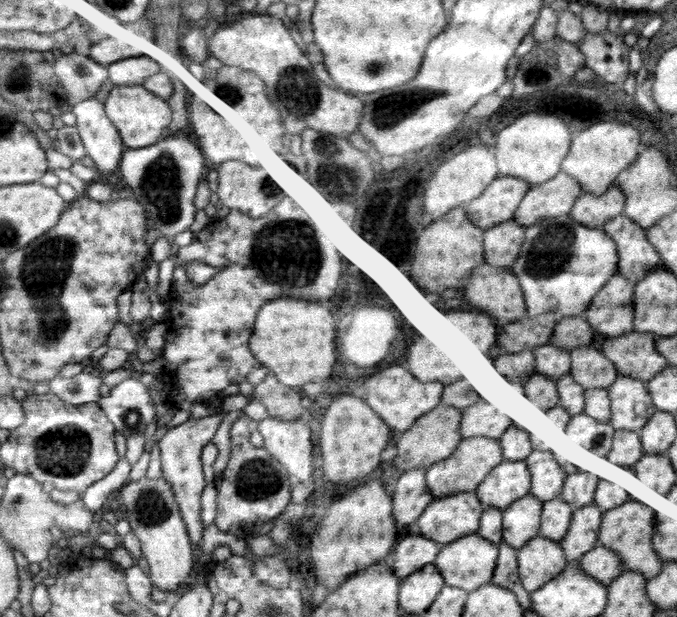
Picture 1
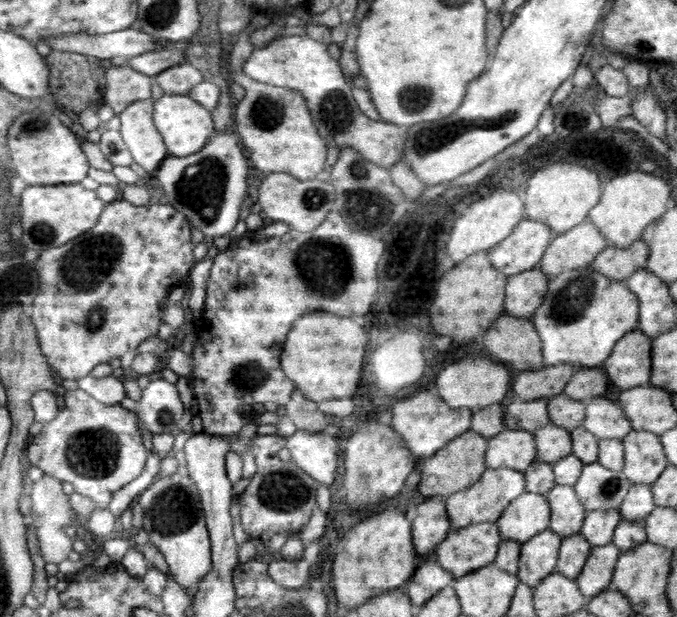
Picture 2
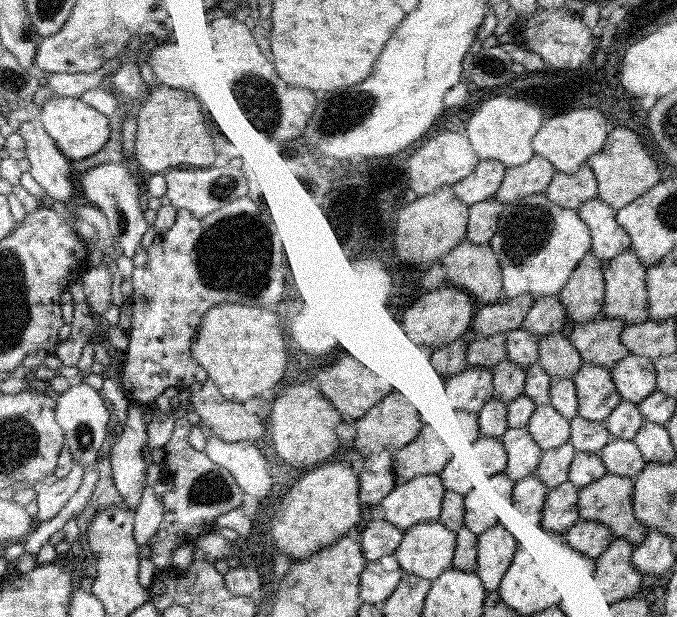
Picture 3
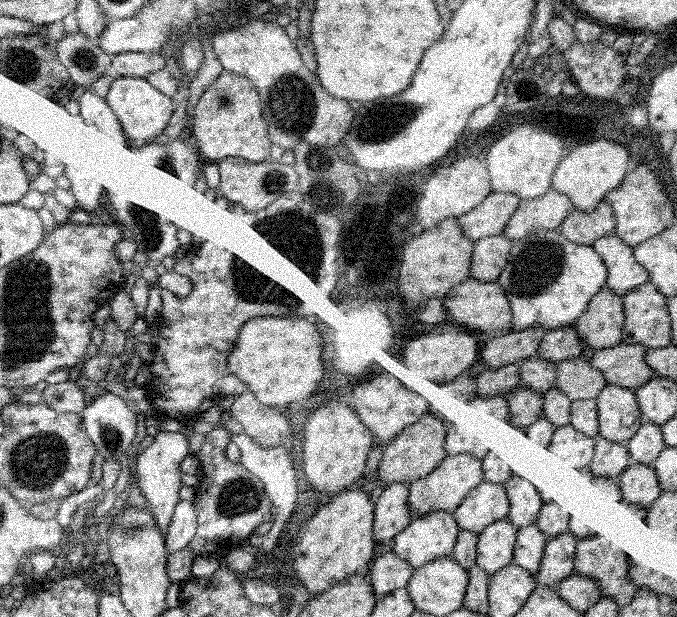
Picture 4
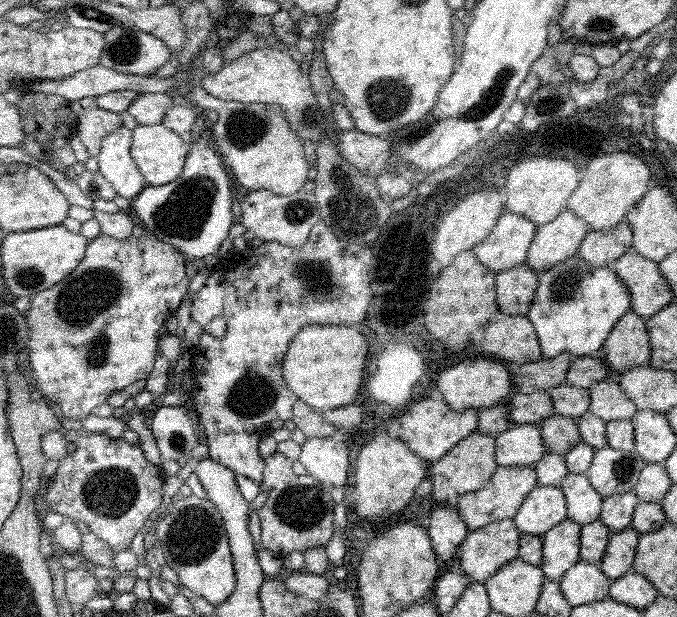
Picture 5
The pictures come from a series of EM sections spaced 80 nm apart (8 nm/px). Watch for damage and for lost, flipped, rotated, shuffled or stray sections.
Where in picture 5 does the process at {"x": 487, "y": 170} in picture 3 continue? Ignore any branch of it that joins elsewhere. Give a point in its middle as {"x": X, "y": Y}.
{"x": 509, "y": 244}

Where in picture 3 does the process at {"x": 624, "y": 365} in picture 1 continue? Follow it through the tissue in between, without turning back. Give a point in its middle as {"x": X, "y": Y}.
{"x": 601, "y": 343}

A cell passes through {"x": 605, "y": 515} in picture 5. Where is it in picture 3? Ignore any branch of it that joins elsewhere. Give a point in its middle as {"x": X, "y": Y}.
{"x": 557, "y": 463}

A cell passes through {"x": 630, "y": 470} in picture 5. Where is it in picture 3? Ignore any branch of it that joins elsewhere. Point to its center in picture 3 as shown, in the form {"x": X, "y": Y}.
{"x": 550, "y": 431}

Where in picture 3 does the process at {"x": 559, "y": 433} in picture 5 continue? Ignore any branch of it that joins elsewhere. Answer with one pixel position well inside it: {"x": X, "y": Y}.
{"x": 509, "y": 382}

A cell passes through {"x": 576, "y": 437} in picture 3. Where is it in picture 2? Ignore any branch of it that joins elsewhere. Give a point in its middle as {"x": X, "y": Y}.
{"x": 638, "y": 505}

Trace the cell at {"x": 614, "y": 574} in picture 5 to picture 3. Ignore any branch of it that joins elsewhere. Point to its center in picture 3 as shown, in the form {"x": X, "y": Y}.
{"x": 561, "y": 509}

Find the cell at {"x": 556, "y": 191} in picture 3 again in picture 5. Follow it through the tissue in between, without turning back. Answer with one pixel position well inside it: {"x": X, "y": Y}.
{"x": 600, "y": 249}

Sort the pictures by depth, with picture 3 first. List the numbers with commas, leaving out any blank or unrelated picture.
3, 4, 1, 2, 5

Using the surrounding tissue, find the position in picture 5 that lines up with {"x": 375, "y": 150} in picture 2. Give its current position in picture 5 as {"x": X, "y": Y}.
{"x": 351, "y": 156}

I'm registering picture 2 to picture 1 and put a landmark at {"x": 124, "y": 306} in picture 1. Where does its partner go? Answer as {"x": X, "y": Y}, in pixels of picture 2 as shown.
{"x": 159, "y": 310}

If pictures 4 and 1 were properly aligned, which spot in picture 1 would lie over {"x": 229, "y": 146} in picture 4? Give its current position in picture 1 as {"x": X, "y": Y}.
{"x": 226, "y": 152}

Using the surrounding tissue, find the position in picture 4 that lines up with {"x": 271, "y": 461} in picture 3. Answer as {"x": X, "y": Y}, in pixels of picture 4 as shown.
{"x": 301, "y": 475}

